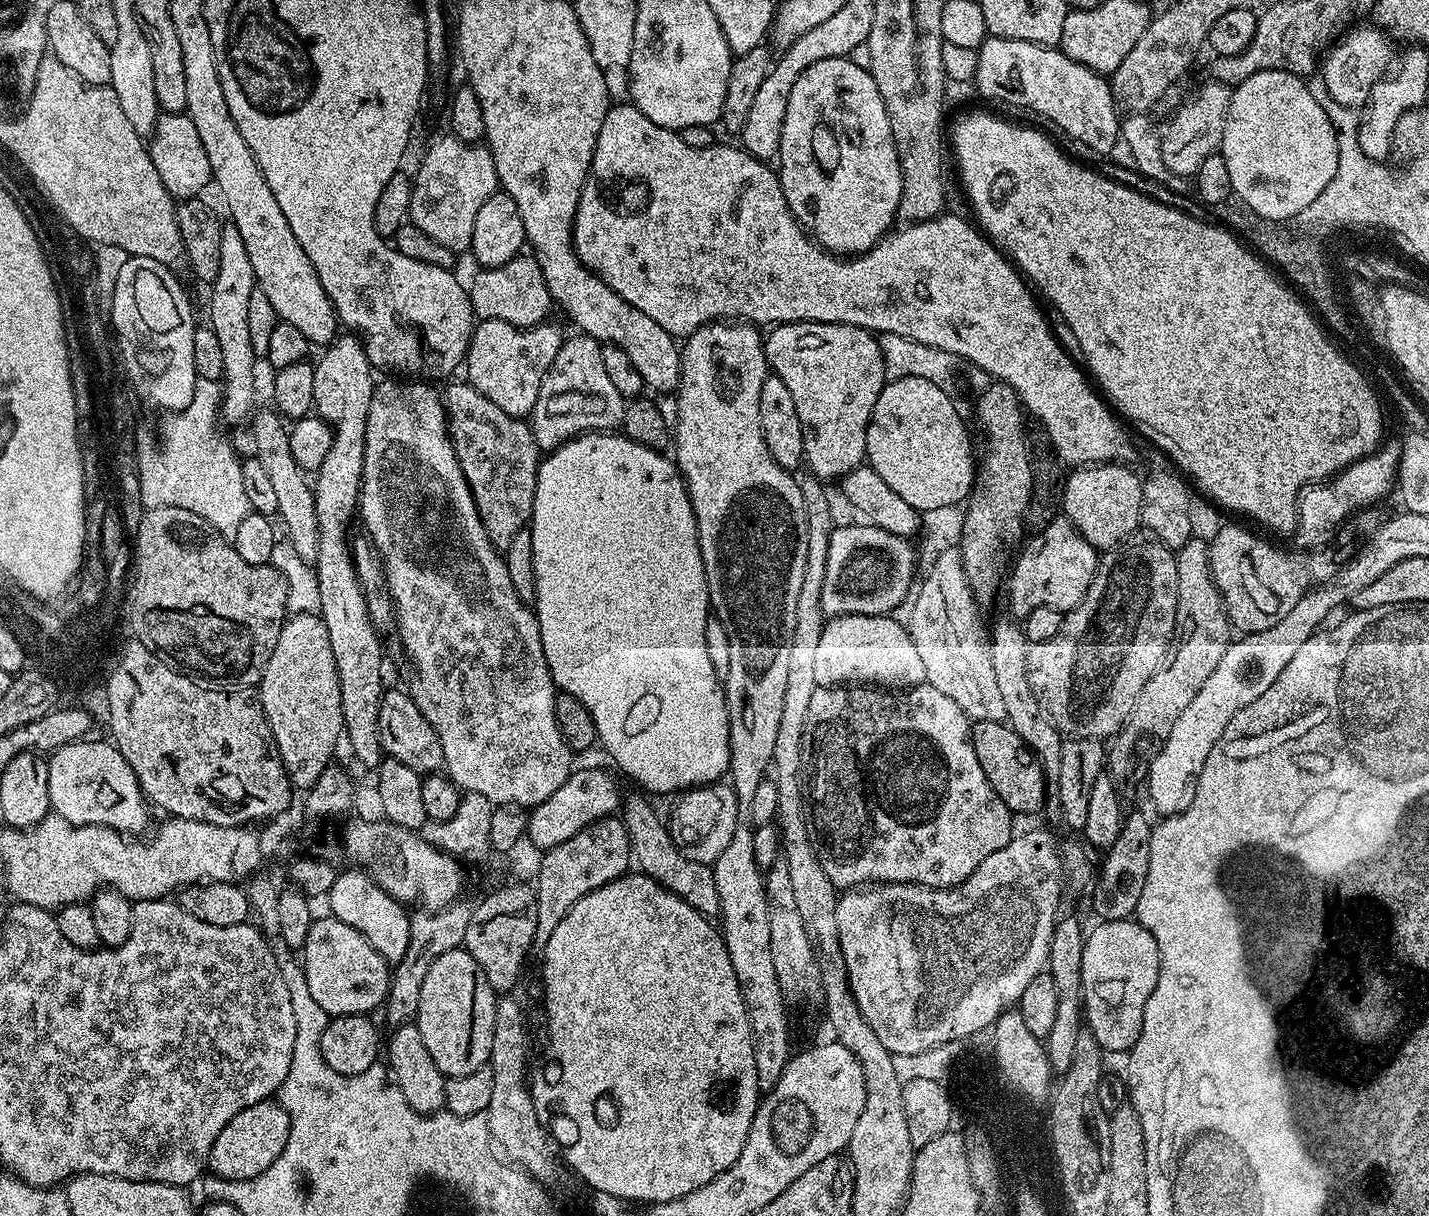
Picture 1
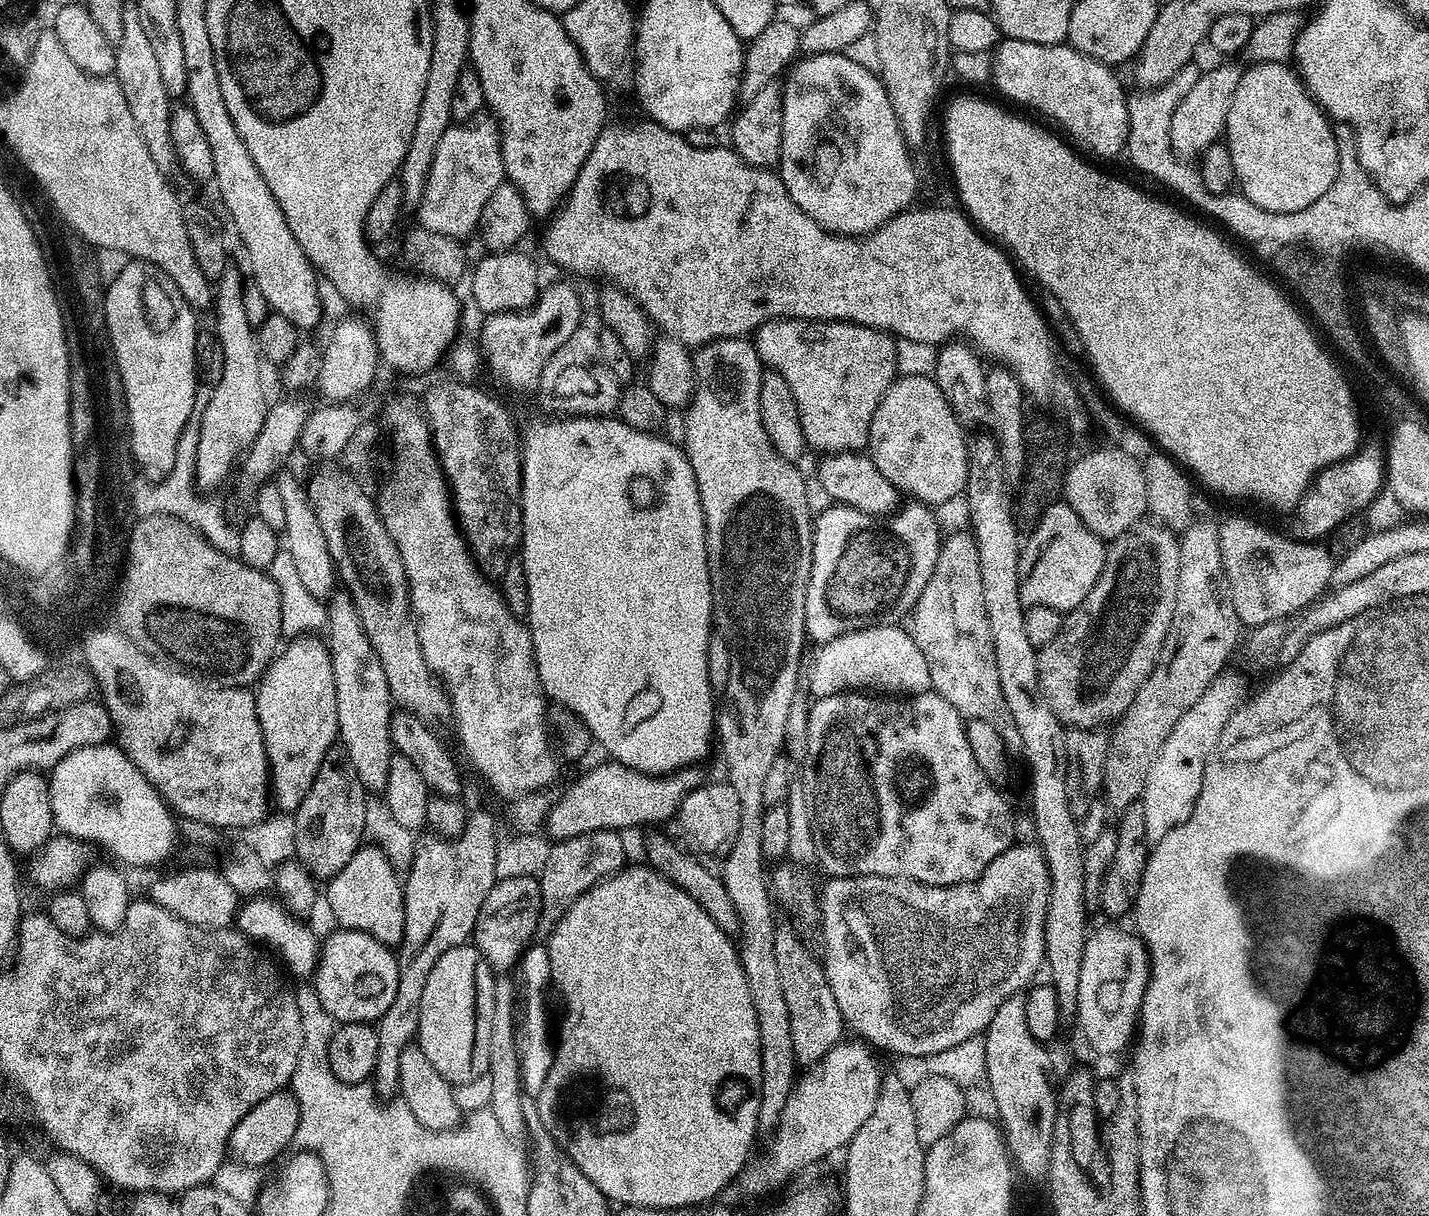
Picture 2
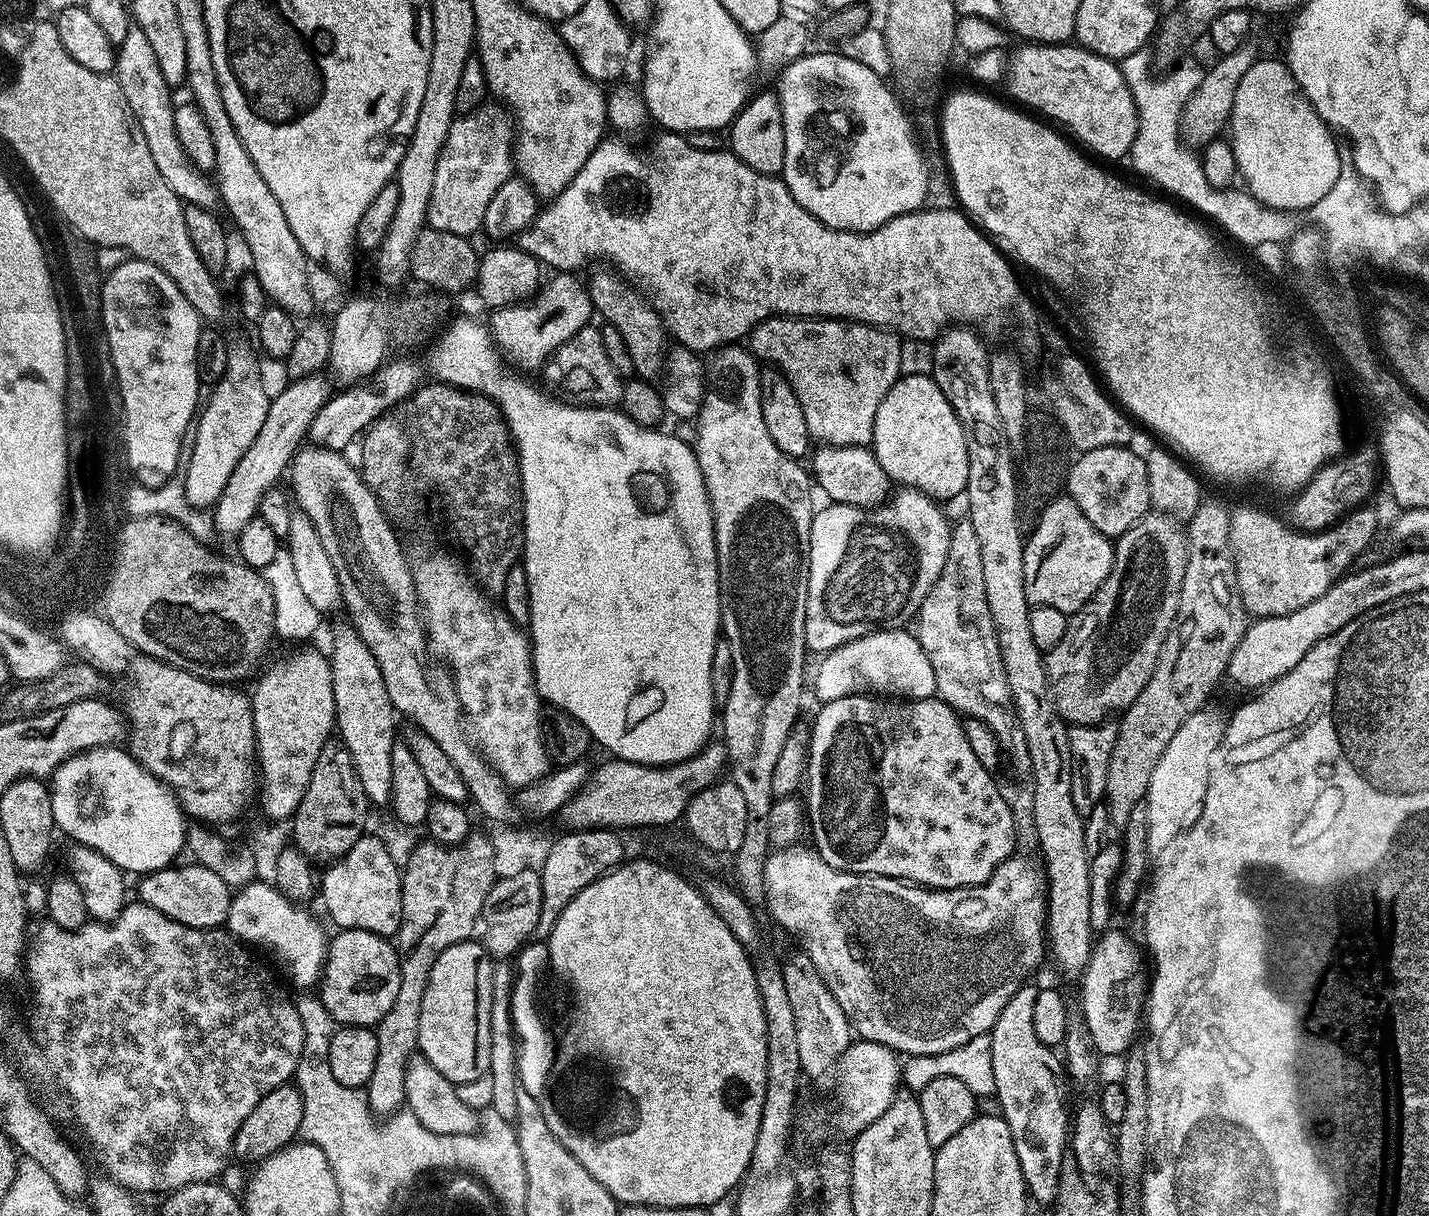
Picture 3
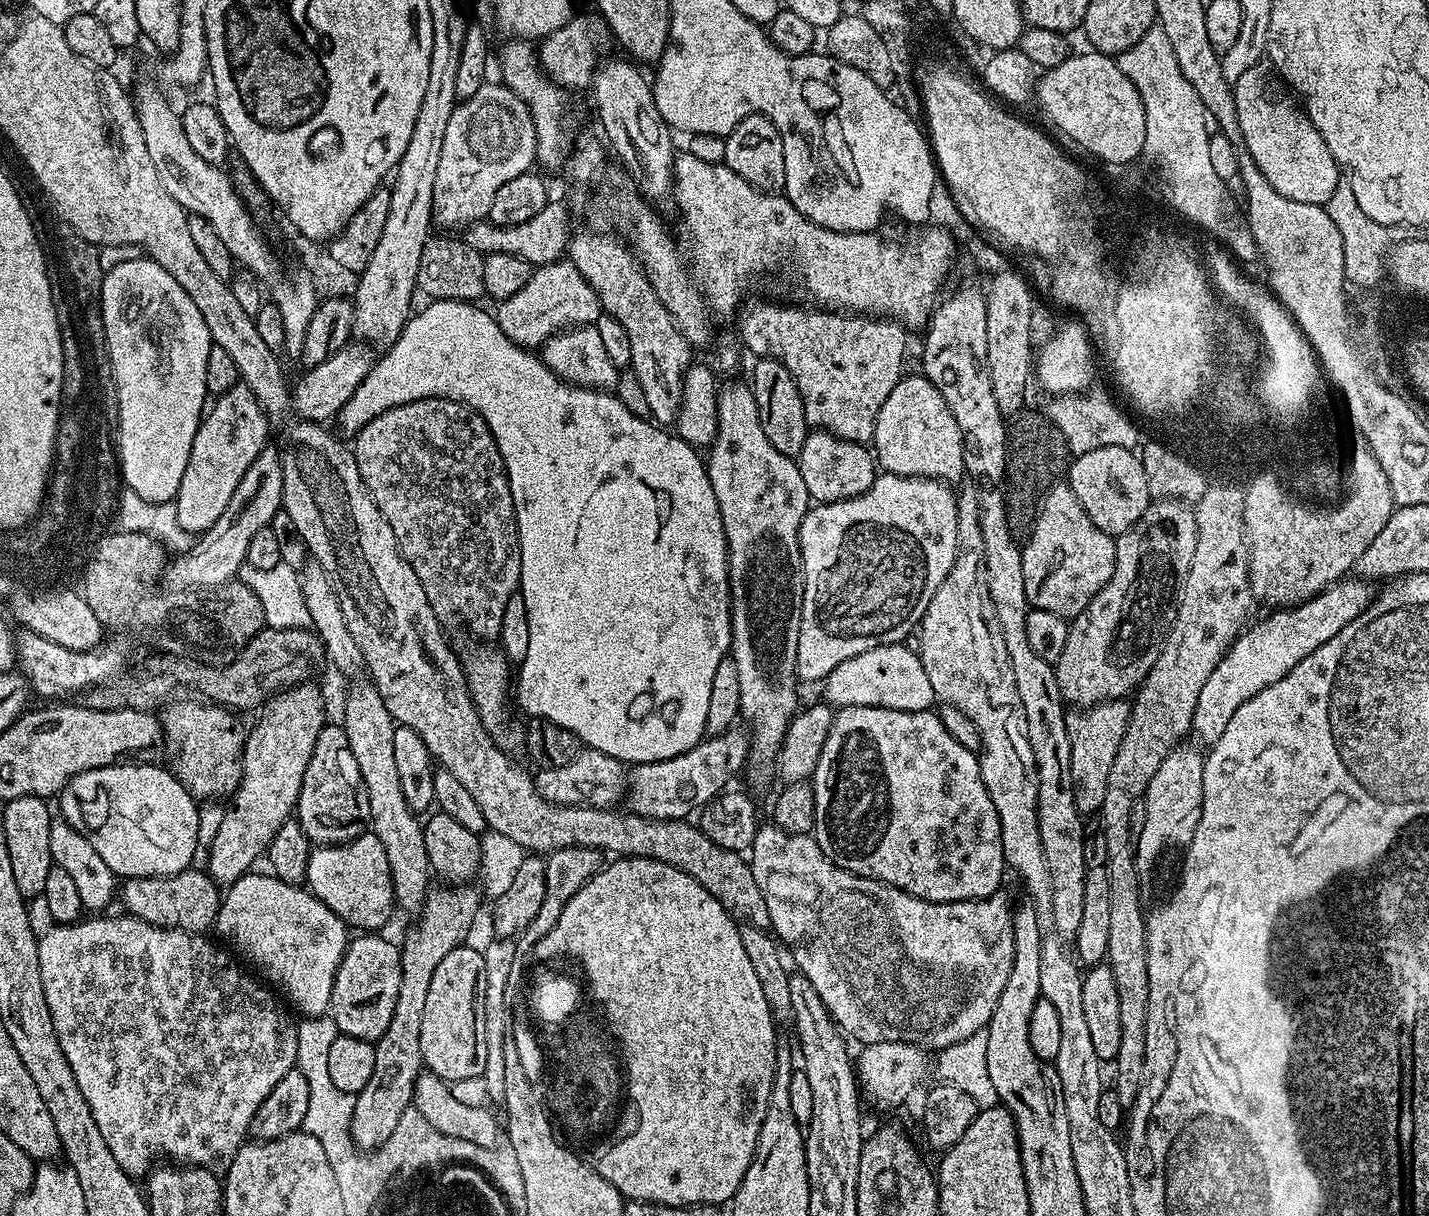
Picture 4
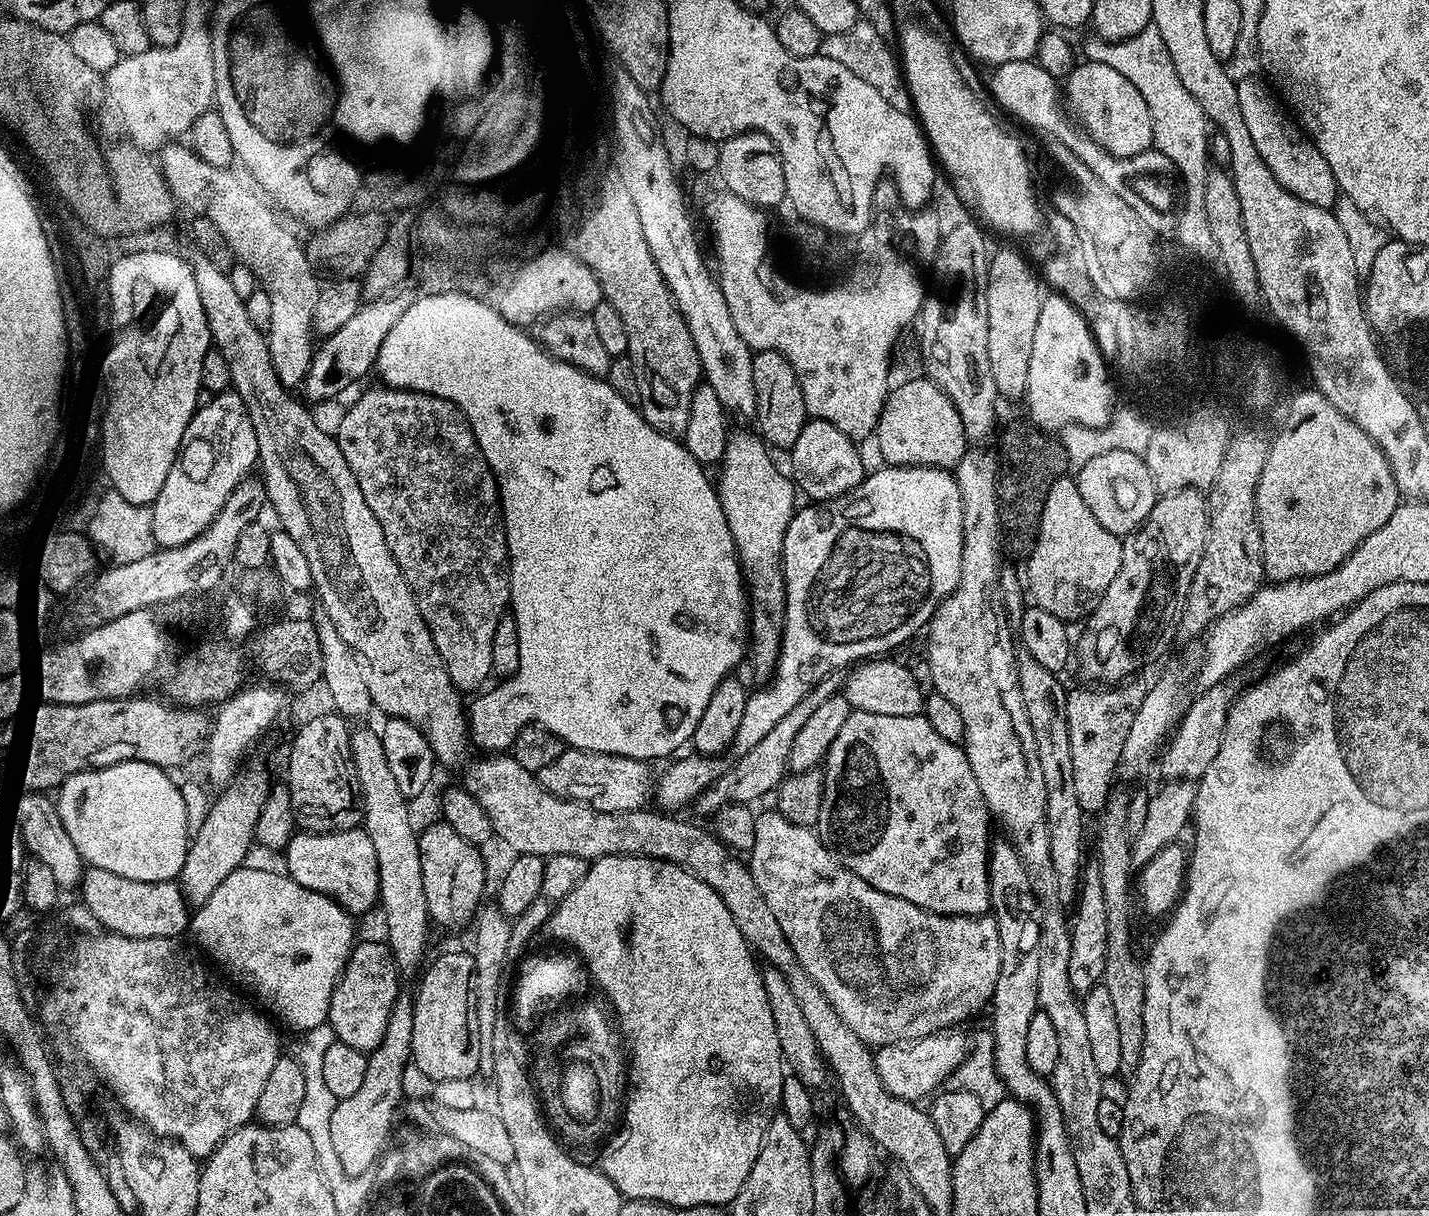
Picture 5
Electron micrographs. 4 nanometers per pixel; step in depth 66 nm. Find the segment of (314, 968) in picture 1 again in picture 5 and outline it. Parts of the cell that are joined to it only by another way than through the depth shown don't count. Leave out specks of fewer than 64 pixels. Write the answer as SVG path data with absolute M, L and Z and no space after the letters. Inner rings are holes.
M387 943L362 944L355 949L342 981L337 987L336 995L332 997L328 1020L336 1032L339 1043L354 1046L354 1050L371 1054L386 1038L392 1011L401 999L402 977L400 971L396 969L396 959L388 949Z

